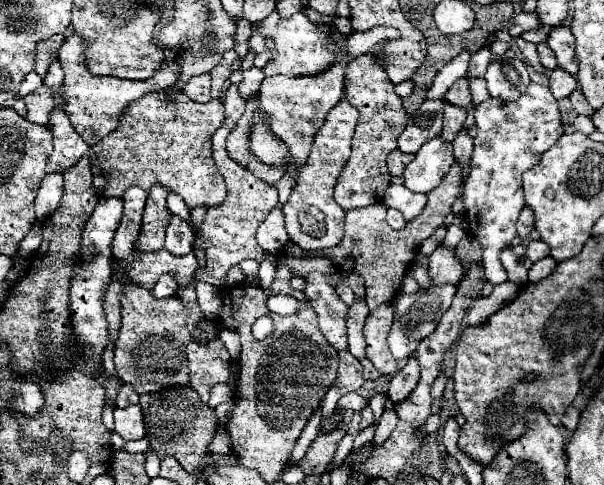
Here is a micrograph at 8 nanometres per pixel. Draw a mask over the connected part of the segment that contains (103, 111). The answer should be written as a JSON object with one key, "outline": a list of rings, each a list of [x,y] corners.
{"outline":[[[76,33],[66,35],[66,41],[58,51],[58,59],[64,69],[64,109],[74,129],[88,145],[96,145],[102,137],[112,133],[118,127],[122,113],[128,109],[130,103],[142,99],[144,95],[152,95],[156,91],[170,87],[178,77],[176,73],[178,65],[174,61],[172,65],[158,69],[150,79],[144,81],[118,79],[118,77],[94,77],[84,69],[84,43]]]}

